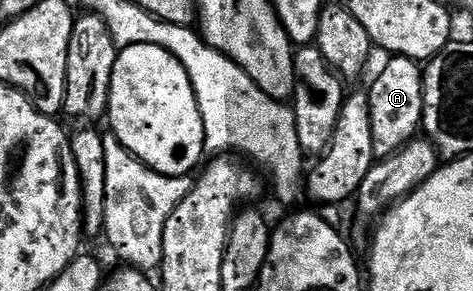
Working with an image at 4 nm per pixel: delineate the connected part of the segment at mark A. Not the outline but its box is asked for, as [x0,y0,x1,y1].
[367,55,424,160]

